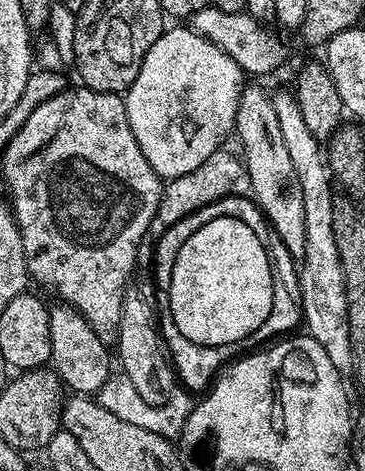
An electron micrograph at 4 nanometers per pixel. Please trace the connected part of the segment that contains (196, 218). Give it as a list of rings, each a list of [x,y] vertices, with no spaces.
[[[225,197],[216,203],[208,203],[208,207],[200,207],[196,211],[192,211],[192,215],[184,215],[184,219],[180,219],[180,223],[172,223],[172,227],[168,227],[168,231],[164,231],[164,235],[160,235],[160,239],[154,242],[152,276],[155,286],[162,291],[169,290],[172,283],[172,267],[176,267],[176,255],[180,251],[180,247],[184,247],[184,243],[188,243],[188,239],[192,239],[192,235],[196,235],[196,231],[200,231],[200,227],[204,227],[204,223],[212,223],[212,219],[221,217],[240,219],[248,227],[252,227],[253,233],[260,239],[260,243],[270,256],[270,267],[274,271],[272,275],[272,287],[274,288],[272,311],[268,315],[268,319],[264,319],[264,323],[260,323],[260,327],[256,327],[256,331],[248,339],[249,344],[254,344],[254,347],[262,347],[283,335],[293,334],[297,330],[294,328],[297,325],[299,328],[302,321],[302,302],[298,295],[299,270],[296,268],[296,259],[288,251],[288,247],[284,247],[280,235],[276,235],[276,231],[270,228],[270,222],[266,220],[262,210],[251,198]]]

